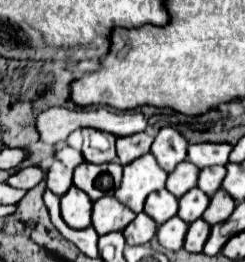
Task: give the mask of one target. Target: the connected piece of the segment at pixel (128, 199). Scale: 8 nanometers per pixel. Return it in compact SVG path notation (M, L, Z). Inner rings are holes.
M146 153L144 157L138 157L132 163L124 165L122 181L120 187L114 189L114 197L134 213L140 213L148 193L164 189L166 175L168 173L156 165L156 159Z

